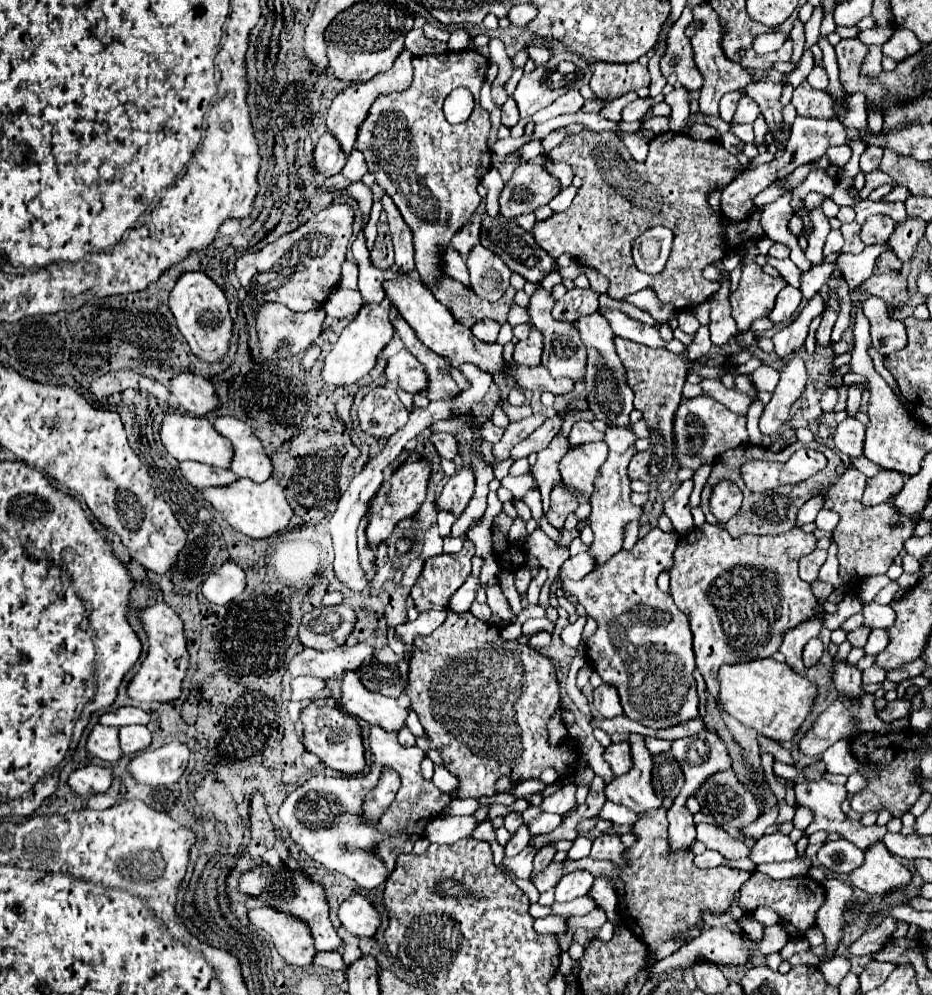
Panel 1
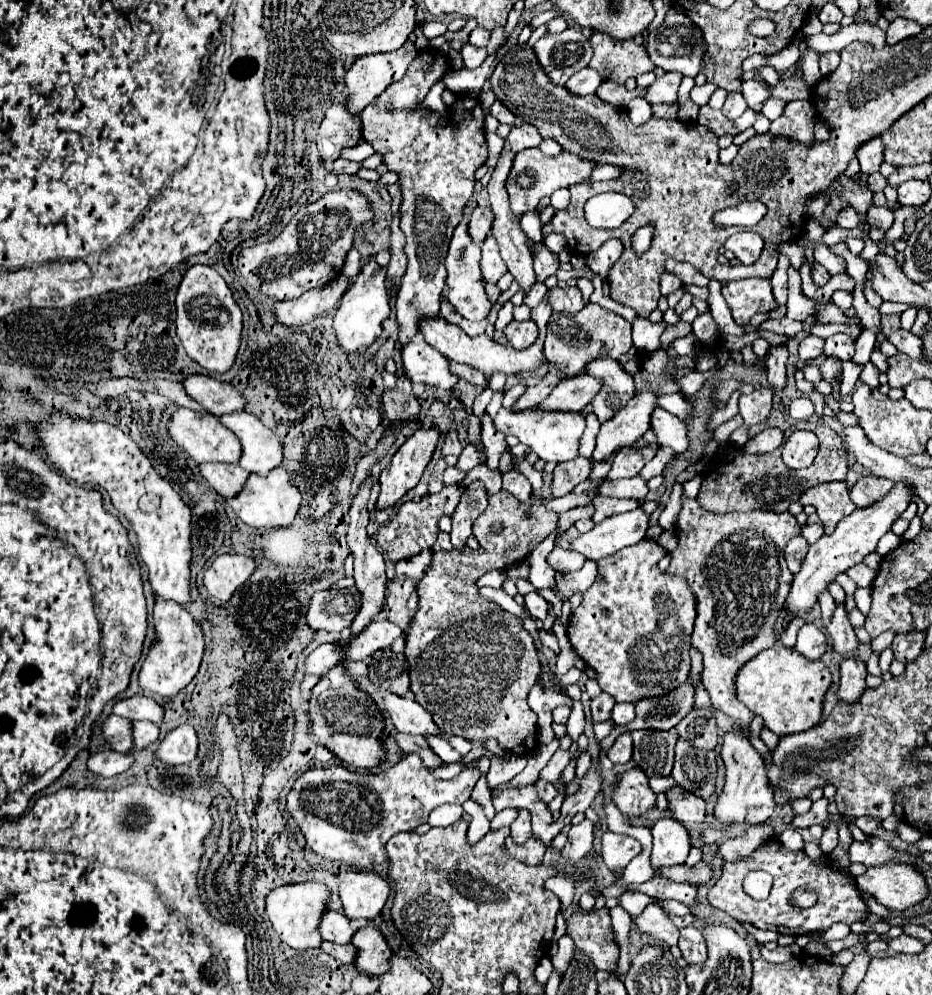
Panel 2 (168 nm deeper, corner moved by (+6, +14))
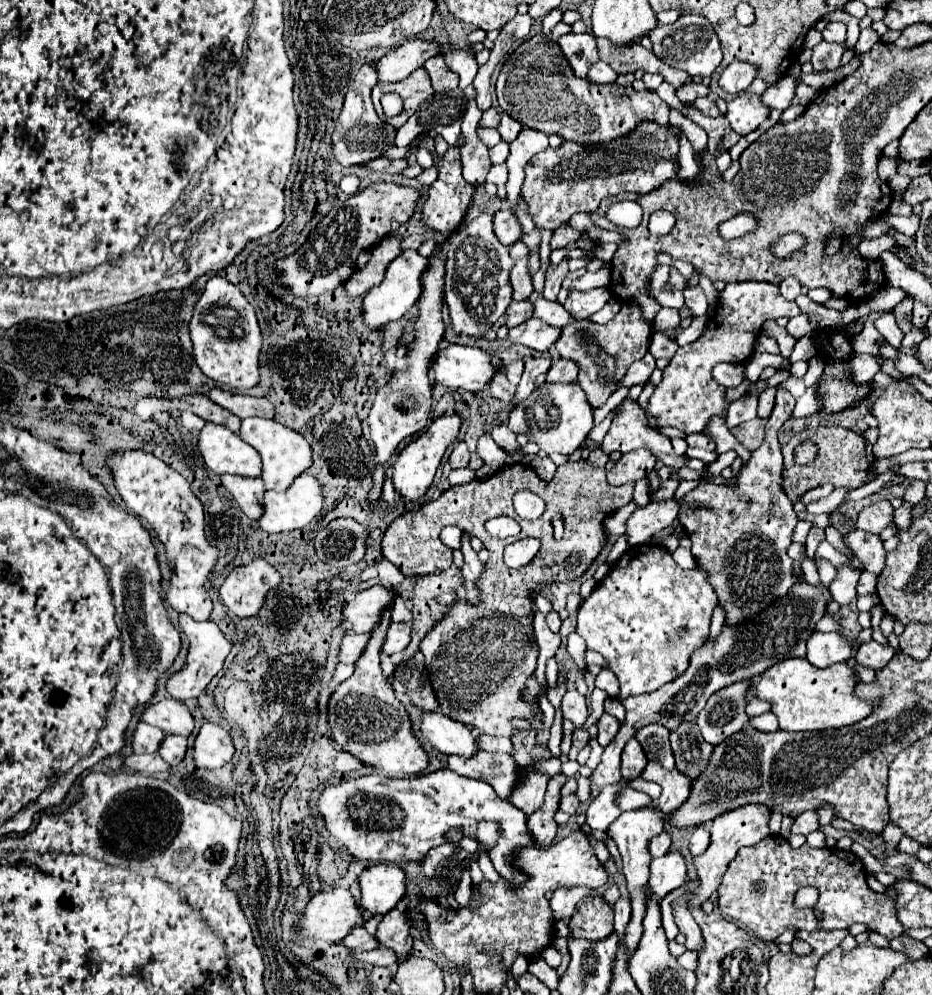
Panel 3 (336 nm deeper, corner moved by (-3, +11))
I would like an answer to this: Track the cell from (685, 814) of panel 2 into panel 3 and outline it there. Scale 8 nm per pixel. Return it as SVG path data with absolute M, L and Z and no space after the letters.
M651 760L647 764L647 768L643 770L641 778L657 782L663 790L661 796L657 798L657 808L665 814L665 812L673 812L673 808L677 808L677 804L685 802L685 796L689 796L689 782L691 778L687 778L685 774L681 774L679 770L667 770L661 764L657 764L655 760Z

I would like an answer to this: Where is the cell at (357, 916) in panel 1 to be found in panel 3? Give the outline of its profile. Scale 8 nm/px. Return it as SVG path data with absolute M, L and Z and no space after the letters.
M395 862L369 866L361 874L361 906L375 916L387 914L405 894L405 870Z

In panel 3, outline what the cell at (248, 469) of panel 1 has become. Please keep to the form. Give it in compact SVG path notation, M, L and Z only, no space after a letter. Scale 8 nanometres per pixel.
M265 418L243 420L239 436L247 444L251 444L263 460L263 476L261 478L265 482L265 490L277 490L277 492L287 490L293 484L293 480L297 476L301 476L313 464L309 442L299 432L295 432L275 420L265 420Z

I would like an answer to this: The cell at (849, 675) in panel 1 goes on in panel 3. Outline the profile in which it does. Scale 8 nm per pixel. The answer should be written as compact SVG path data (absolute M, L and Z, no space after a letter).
M849 566L837 568L837 576L829 586L833 600L837 600L841 606L845 606L853 598L857 598L857 590L855 590L857 580L859 580L859 572L855 572L853 568L849 568Z

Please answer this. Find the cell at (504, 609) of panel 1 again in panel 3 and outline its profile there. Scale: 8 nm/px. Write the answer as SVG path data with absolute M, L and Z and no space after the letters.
M567 692L561 702L561 712L563 712L563 718L569 718L577 728L581 728L589 716L585 696L581 696L579 692Z

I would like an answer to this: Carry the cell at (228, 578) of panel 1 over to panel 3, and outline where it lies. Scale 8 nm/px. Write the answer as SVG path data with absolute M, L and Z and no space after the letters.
M257 558L251 564L233 568L219 594L231 612L235 612L239 618L251 618L263 608L267 594L279 582L281 574L269 562Z

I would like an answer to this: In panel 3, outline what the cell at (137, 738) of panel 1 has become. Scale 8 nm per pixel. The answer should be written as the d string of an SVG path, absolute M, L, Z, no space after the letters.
M167 736L165 744L161 744L159 754L163 760L167 760L171 766L177 766L183 762L187 752L187 738L185 736Z

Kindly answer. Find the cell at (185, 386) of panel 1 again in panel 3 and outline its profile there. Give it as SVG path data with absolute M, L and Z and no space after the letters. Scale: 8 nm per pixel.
M213 388L209 392L209 398L219 404L221 408L233 412L235 416L249 418L249 416L261 416L261 418L273 418L275 408L267 398L253 398L253 396L241 396L241 394L231 394L219 388Z

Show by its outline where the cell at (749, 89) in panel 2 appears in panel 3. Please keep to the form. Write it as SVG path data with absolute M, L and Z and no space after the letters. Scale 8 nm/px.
M791 74L783 76L777 84L773 84L773 88L767 88L765 94L761 96L765 100L765 104L769 104L771 108L777 110L785 110L791 106L793 98L795 98L795 88L797 88L799 80L793 78Z

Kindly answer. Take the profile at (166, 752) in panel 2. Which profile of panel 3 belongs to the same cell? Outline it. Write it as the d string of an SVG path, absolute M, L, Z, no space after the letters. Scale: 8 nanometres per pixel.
M211 722L201 726L193 746L195 764L199 768L209 768L209 770L221 768L227 762L231 762L233 754L235 754L235 746L233 746L229 730Z

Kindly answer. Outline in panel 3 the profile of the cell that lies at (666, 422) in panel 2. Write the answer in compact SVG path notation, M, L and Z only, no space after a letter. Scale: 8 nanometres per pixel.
M689 434L687 436L687 456L689 458L699 458L705 464L711 464L717 460L717 450L715 450L715 442L703 434Z

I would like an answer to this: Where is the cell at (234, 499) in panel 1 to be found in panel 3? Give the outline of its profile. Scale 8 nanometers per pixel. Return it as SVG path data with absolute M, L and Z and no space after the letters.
M301 474L287 492L265 492L261 530L289 532L305 528L323 508L323 486L311 474Z

